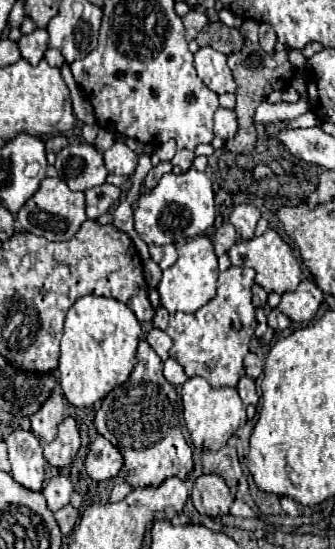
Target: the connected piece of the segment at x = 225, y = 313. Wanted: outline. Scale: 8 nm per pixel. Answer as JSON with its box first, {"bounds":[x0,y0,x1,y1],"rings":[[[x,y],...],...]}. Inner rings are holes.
{"bounds":[168,267,256,387],"rings":[[[230,267],[218,277],[218,291],[212,301],[196,313],[170,315],[168,335],[174,339],[170,357],[176,359],[188,377],[204,377],[210,387],[236,387],[244,375],[244,357],[256,329],[256,309],[252,305],[254,269]]]}

